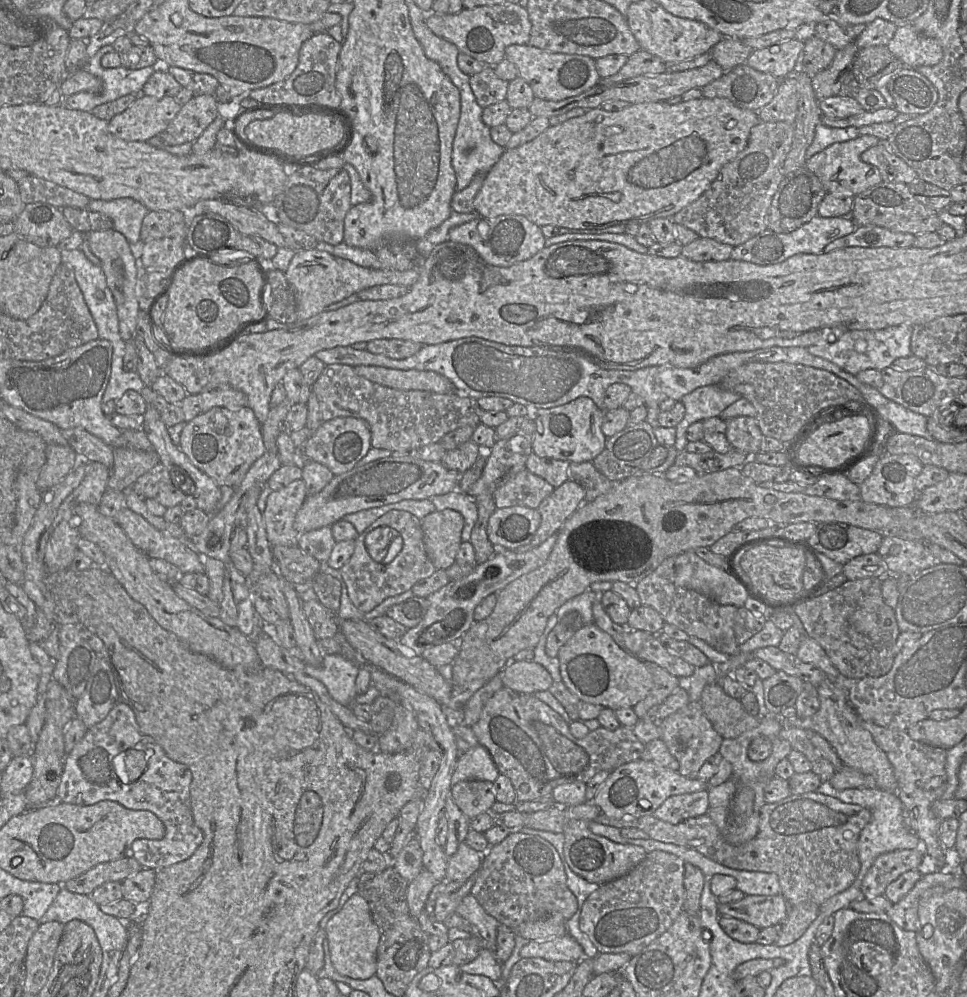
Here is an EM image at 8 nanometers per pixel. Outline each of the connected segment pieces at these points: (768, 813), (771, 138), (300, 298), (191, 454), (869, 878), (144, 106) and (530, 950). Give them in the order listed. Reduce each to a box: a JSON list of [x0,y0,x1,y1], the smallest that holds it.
[[593,792,871,906],[671,121,794,247],[285,248,419,320],[180,407,265,487],[862,848,924,897],[108,94,181,141],[520,935,584,962]]

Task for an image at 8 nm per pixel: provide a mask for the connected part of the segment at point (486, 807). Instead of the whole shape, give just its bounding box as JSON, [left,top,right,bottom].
[451,780,496,820]

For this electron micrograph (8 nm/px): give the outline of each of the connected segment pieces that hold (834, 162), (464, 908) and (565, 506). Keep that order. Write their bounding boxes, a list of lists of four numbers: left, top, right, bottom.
[[805,135,882,197],[456,893,500,955],[515,479,585,552]]

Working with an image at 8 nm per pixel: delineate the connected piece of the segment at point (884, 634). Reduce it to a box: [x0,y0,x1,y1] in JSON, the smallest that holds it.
[794,579,900,679]

